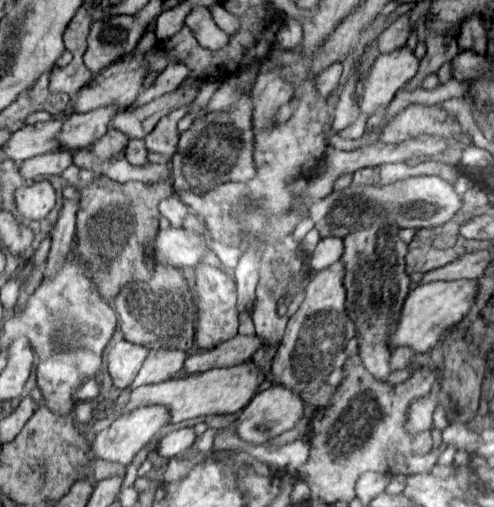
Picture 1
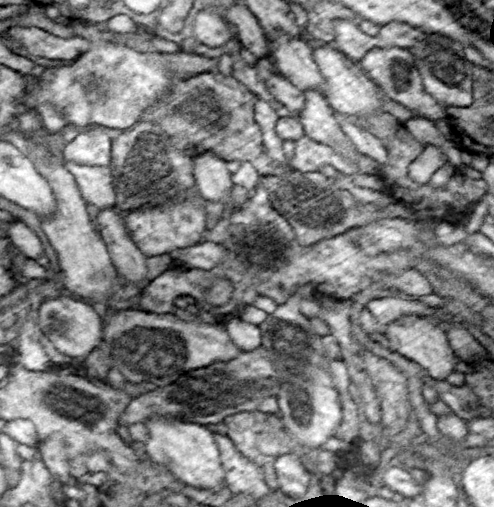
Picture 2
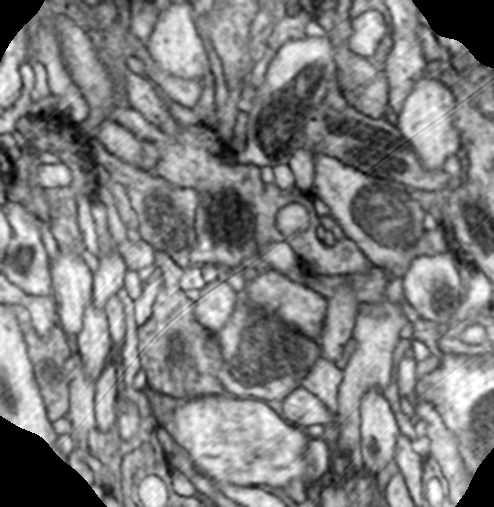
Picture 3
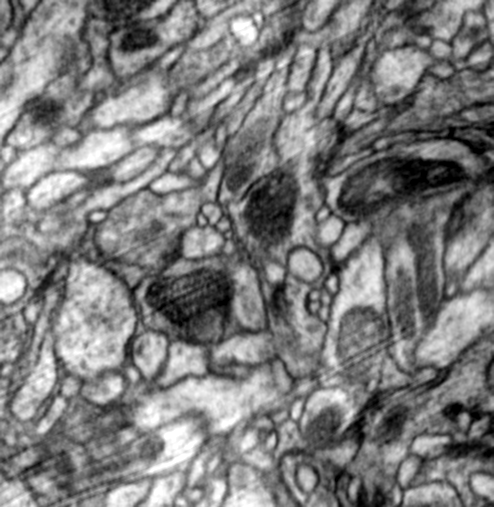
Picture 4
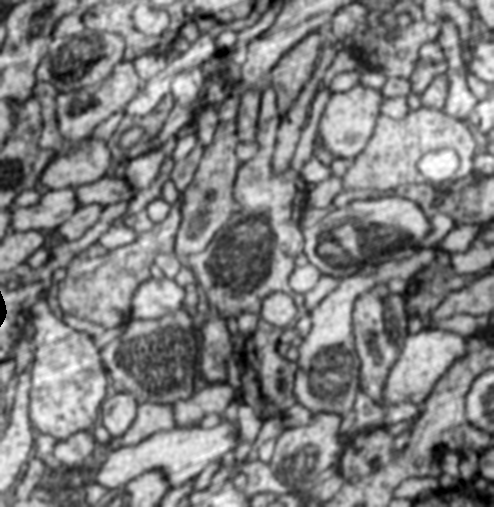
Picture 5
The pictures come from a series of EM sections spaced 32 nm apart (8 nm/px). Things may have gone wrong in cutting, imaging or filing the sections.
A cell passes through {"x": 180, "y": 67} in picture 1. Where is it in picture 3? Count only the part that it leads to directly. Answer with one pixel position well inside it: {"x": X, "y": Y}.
{"x": 87, "y": 224}

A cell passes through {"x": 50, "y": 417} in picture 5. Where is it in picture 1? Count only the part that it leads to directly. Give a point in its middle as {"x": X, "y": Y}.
{"x": 67, "y": 324}

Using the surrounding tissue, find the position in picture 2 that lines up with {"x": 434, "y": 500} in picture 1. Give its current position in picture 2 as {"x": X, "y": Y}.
{"x": 26, "y": 490}

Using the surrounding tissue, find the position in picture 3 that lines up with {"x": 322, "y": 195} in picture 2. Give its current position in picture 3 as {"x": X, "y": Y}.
{"x": 152, "y": 218}

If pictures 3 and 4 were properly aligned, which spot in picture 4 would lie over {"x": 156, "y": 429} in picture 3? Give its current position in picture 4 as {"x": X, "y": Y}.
{"x": 64, "y": 257}

